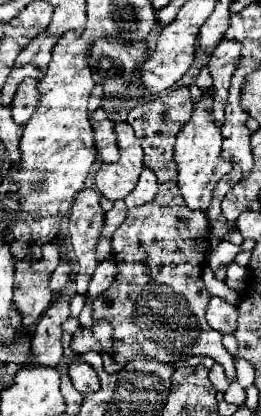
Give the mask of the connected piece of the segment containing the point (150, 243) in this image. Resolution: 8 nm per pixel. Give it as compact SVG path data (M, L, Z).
M179 86L175 90L169 90L167 94L161 94L153 100L147 100L145 104L135 106L127 116L127 122L133 126L137 138L143 142L144 166L153 168L157 174L159 189L153 202L128 210L125 222L115 230L111 238L117 276L115 282L109 286L109 290L105 290L101 296L95 298L93 322L105 320L113 326L113 354L111 354L113 362L129 362L137 356L151 356L161 362L179 362L193 354L203 354L219 362L225 368L227 378L233 380L235 358L223 348L221 332L213 330L205 320L205 308L209 304L211 294L205 290L205 284L201 280L201 270L207 264L207 240L211 234L209 220L205 218L205 214L197 216L199 214L197 210L195 214L191 214L191 210L185 206L185 200L177 190L177 164L174 156L169 152L169 148L173 150L175 134L189 120L191 108L193 108L193 100L189 96L189 88Z

